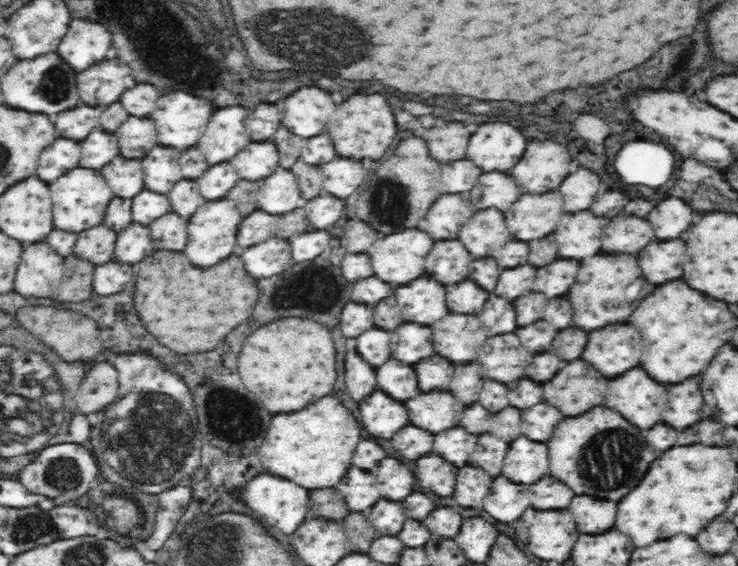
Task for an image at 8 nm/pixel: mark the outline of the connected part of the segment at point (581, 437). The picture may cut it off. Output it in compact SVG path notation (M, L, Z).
M596 406L586 414L558 422L548 442L550 474L574 488L576 494L586 492L594 498L618 502L624 494L634 490L634 486L642 482L642 474L650 470L650 462L654 462L652 450L642 430L632 426L618 412Z

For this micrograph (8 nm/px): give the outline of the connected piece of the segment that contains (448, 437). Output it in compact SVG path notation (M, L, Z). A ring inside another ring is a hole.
M456 426L434 436L434 452L454 466L462 468L468 464L468 456L476 446L476 436Z

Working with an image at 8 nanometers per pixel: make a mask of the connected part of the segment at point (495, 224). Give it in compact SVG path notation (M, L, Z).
M496 208L478 210L460 228L460 242L476 256L490 256L500 244L512 240L504 226L504 216Z

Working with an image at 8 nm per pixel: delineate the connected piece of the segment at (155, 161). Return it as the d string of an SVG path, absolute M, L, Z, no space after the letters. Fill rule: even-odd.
M154 146L142 160L144 188L158 194L170 192L172 184L182 180L178 156L180 156L178 150L170 150L166 146Z

